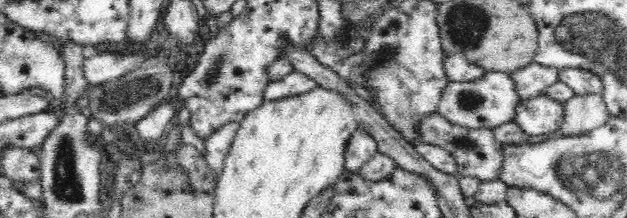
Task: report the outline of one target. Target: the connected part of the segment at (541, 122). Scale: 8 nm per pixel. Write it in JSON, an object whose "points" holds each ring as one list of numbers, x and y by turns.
{"points":[[546,94,528,98,519,102,514,121,528,136,556,134,564,122,564,105]]}

